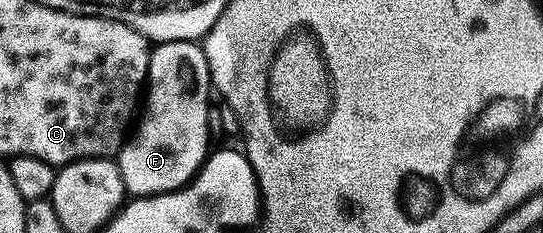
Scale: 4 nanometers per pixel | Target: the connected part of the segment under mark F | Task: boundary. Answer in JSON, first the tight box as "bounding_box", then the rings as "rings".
{"bounding_box":[115,41,211,198],"rings":[[[162,41],[152,46],[143,112],[115,158],[130,198],[153,197],[157,193],[169,195],[185,188],[197,176],[211,149],[207,127],[207,113],[211,106],[209,93],[209,68],[200,44]]]}

